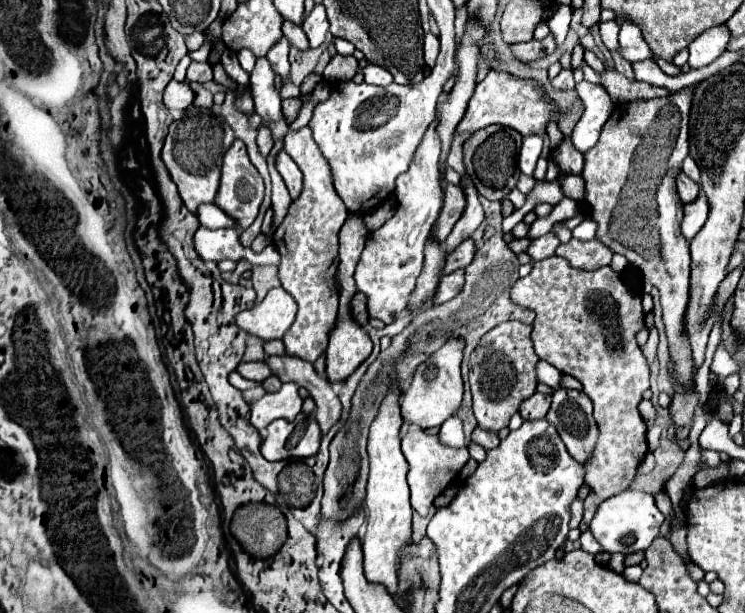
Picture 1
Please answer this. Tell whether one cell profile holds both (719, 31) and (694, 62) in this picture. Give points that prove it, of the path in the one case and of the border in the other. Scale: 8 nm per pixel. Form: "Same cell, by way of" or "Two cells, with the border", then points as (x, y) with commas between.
Same cell, by way of (709, 49)

